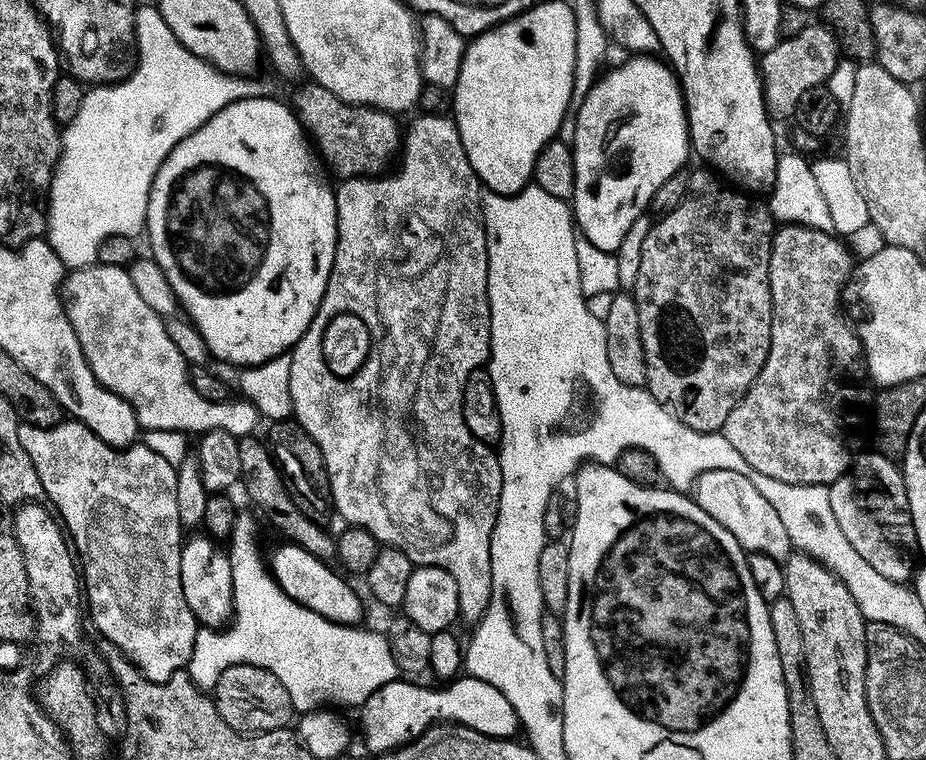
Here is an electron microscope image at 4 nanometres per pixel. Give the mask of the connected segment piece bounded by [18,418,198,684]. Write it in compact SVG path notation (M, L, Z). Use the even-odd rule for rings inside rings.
M72 418L67 422L58 423L53 428L39 428L33 424L21 423L18 430L18 442L22 442L22 450L26 450L26 454L30 454L30 462L34 462L34 470L38 470L38 478L42 478L42 486L46 490L51 507L58 513L67 535L74 541L74 552L82 565L82 584L86 589L86 608L89 613L92 611L93 626L113 644L111 647L115 651L122 653L137 670L146 678L150 678L150 682L165 684L175 672L187 669L198 629L197 620L186 604L186 599L183 598L182 579L179 578L182 525L178 518L176 469L173 464L166 462L166 458L154 454L154 450L150 450L142 442L137 442L130 448L112 448L106 442L102 442L102 438L98 438L98 434L94 434L79 420Z

